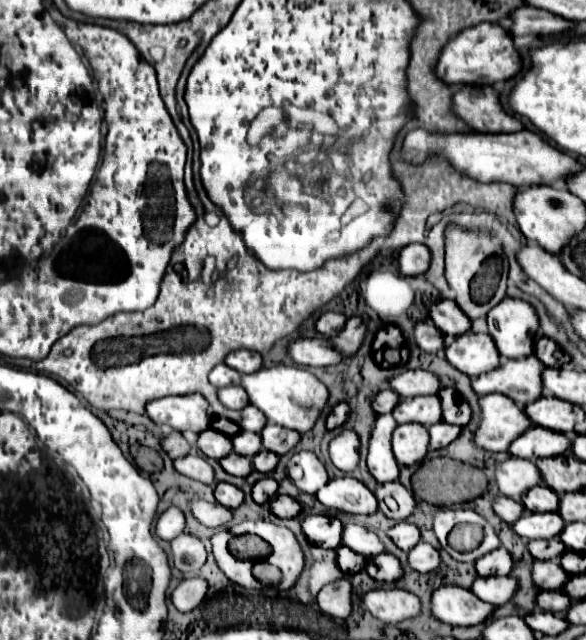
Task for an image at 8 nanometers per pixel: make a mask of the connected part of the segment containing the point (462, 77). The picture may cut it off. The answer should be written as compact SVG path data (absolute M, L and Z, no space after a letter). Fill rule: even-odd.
M479 24L457 34L445 48L437 62L437 76L451 86L461 84L495 84L505 82L521 72L523 60L513 46L513 36L499 24Z

